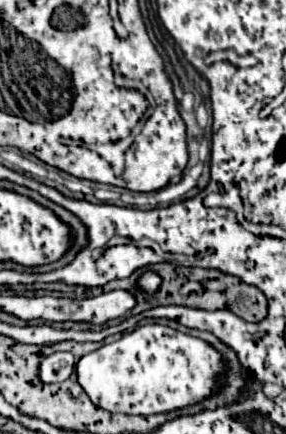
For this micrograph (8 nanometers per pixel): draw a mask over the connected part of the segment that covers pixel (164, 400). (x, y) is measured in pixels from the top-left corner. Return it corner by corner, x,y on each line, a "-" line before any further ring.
143,325
135,331
123,333
121,339
115,343
107,343
101,349
81,357
77,363
77,377
89,399
109,411
109,413
127,413
127,415
155,415
155,413
169,413
175,409
183,409
187,405
201,403
219,391
221,377
227,371
227,363
223,355
211,347
207,341
185,335
177,329
165,325

